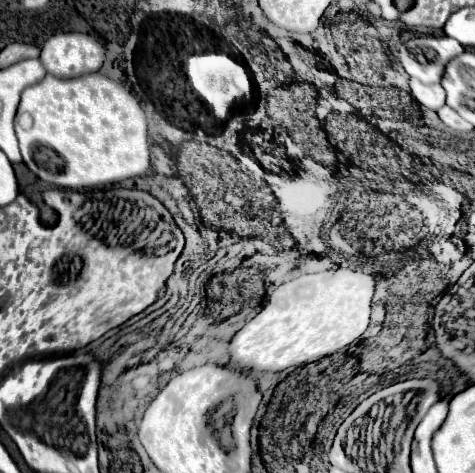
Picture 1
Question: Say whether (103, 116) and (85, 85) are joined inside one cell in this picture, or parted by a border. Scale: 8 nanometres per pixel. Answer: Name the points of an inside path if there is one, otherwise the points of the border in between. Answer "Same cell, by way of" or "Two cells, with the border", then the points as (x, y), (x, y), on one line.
Same cell, by way of (96, 108)

